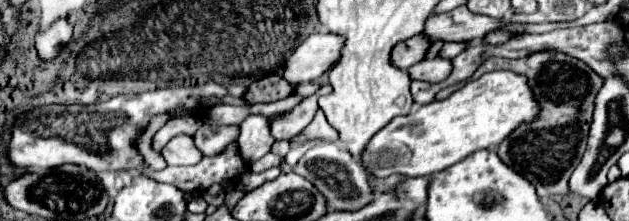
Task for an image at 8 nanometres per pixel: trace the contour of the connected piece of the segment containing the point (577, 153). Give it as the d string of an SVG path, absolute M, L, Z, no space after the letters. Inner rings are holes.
M535 52L521 60L489 58L479 66L473 78L479 78L493 70L513 70L517 74L525 74L543 112L541 118L537 118L533 124L519 126L503 144L499 144L497 156L509 168L533 182L541 198L569 194L569 176L583 158L591 126L593 100L603 80L583 62L577 62L575 58L559 52Z

